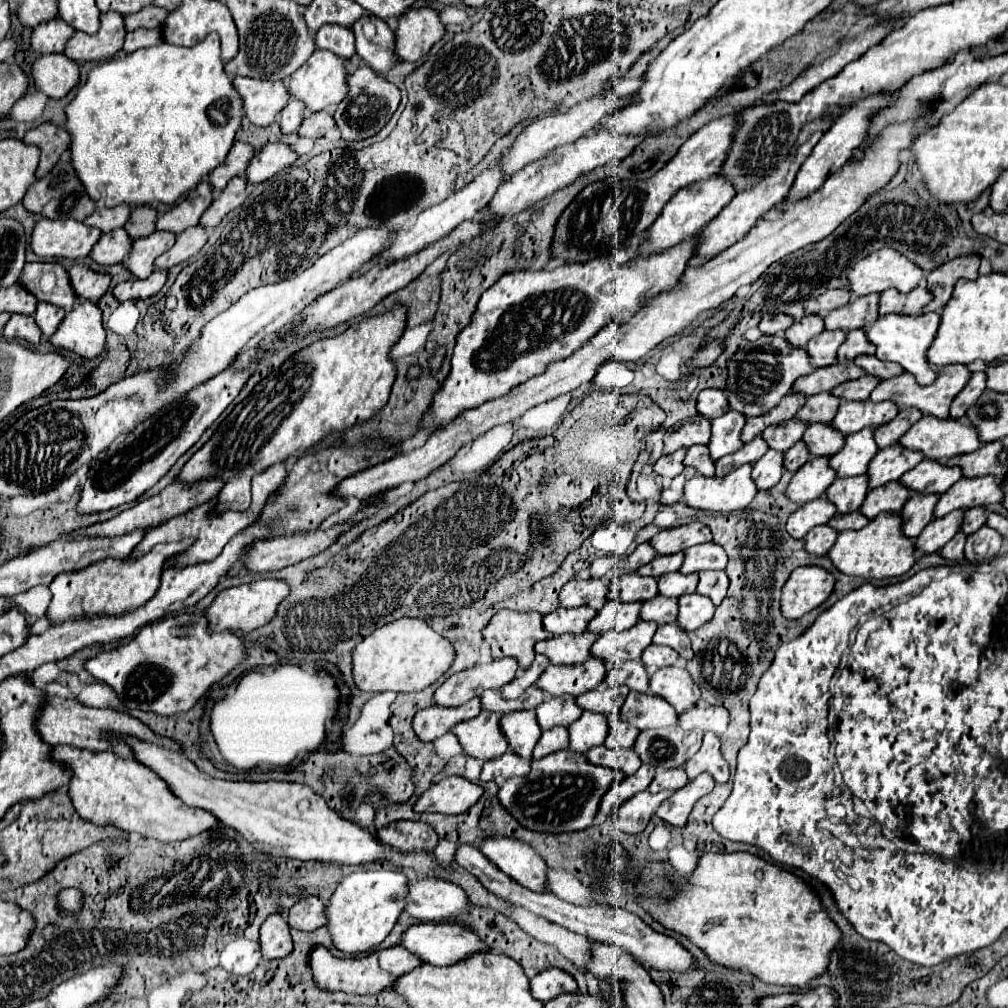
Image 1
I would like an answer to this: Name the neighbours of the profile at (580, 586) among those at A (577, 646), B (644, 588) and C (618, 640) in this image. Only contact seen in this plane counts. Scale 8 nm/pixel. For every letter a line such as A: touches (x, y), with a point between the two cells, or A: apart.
A: apart
B: touches (610, 590)
C: apart

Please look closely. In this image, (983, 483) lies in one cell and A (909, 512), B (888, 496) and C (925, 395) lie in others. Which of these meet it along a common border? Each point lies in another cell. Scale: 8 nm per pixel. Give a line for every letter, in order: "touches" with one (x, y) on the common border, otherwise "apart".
A: touches (935, 506)
B: apart
C: apart

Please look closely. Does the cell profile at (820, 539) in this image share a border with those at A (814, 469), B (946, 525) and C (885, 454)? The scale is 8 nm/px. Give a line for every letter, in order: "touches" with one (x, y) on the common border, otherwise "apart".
A: apart
B: apart
C: apart

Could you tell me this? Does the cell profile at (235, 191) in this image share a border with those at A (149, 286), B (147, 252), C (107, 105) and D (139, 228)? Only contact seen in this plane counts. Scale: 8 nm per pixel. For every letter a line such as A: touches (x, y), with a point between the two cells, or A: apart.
A: apart
B: apart
C: apart
D: apart

